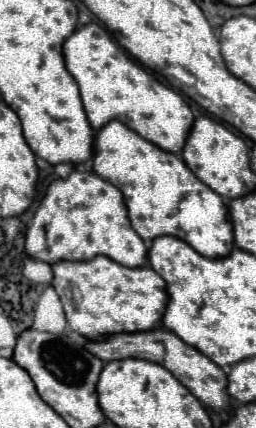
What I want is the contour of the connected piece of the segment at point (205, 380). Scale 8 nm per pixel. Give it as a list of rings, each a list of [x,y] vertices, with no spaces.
[[[157,327],[151,331],[139,331],[139,333],[117,333],[117,335],[107,335],[103,341],[85,341],[85,349],[95,355],[101,361],[113,361],[113,359],[127,359],[127,357],[137,357],[145,361],[153,361],[163,365],[167,371],[173,373],[175,379],[179,379],[199,401],[209,405],[215,411],[227,409],[229,407],[229,395],[227,395],[227,375],[225,371],[215,365],[209,357],[199,353],[195,347],[183,343],[175,333]]]

